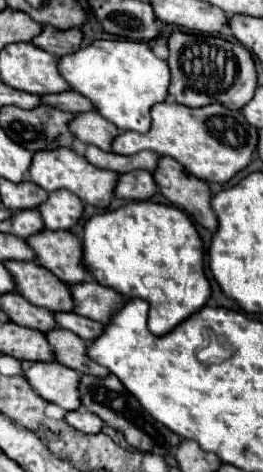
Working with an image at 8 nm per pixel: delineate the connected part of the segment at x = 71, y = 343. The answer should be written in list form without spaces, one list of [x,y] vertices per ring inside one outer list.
[[[54,327],[54,329],[46,331],[44,335],[46,335],[58,363],[72,367],[76,371],[82,371],[82,373],[94,373],[94,371],[90,371],[92,361],[88,357],[84,357],[86,343],[80,337],[76,337],[72,331],[66,331],[60,327]]]

